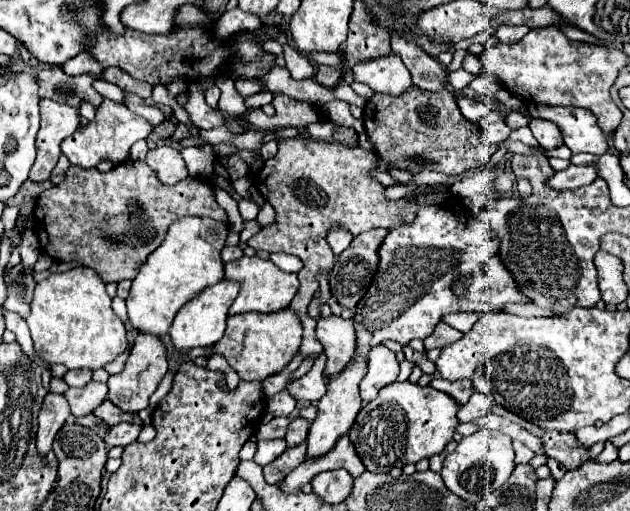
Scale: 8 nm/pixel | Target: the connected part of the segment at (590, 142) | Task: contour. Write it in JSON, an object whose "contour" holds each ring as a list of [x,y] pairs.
{"contour":[[[528,102],[528,116],[546,118],[558,124],[558,128],[562,130],[564,144],[572,150],[572,154],[590,152],[600,156],[608,150],[608,138],[600,132],[596,116],[590,110],[572,106],[536,106]]]}

